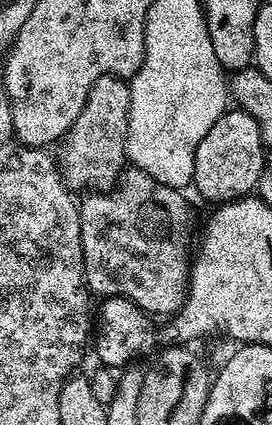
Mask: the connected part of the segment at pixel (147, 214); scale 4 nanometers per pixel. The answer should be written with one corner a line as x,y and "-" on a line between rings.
129,166
122,171
116,184
108,192
90,191
82,195
79,200
81,213
79,222
81,223
81,241
83,242
83,266
85,267
85,285
94,297
106,298
110,296
121,296
123,299
129,299
135,306
141,308
142,312
157,316
172,317
180,312
185,295
189,293
189,265
191,263
191,244
189,248
189,227
193,224
193,216
189,213
189,204
184,200
182,193
171,186
163,186
163,182
155,182
151,174
143,170

